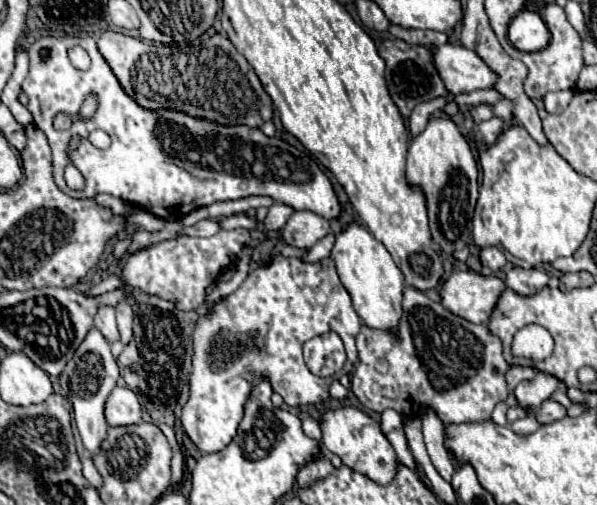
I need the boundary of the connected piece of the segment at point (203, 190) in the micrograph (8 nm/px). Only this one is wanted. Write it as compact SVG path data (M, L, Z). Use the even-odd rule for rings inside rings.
M46 37L36 41L30 47L30 71L22 83L22 91L30 97L28 109L34 115L34 125L38 125L48 137L54 157L54 181L74 199L108 193L166 221L174 221L180 215L184 217L190 211L216 201L242 199L250 195L268 195L294 211L310 209L326 219L338 219L342 213L340 201L326 173L308 153L300 153L286 141L276 137L270 139L260 129L244 125L222 127L212 121L186 117L186 113L174 113L170 109L150 113L140 105L134 105L134 101L122 93L118 79L110 73L110 67L98 53L96 41L90 37ZM74 45L88 51L92 59L90 71L82 73L72 67L68 49ZM42 51L46 51L46 57L42 57ZM88 93L98 95L98 109L94 117L72 123L66 133L58 133L52 125L54 117L58 113L76 115ZM94 129L102 129L110 135L112 145L108 149L96 149L88 141L88 135ZM76 133L82 135L82 145L70 155L66 147L70 137ZM68 163L78 167L84 175L86 187L82 191L72 191L64 183L64 167Z

